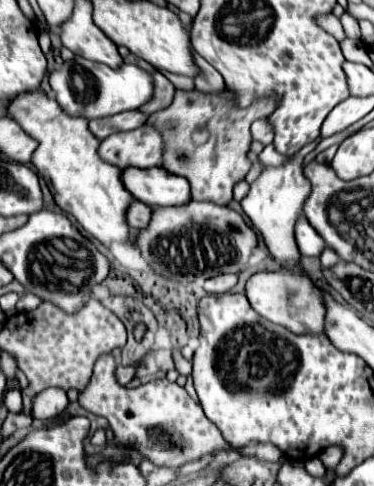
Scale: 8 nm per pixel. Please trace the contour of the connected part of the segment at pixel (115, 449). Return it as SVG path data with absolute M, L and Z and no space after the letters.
M112 355L100 357L94 365L94 375L90 379L90 385L80 393L78 399L86 411L104 417L114 431L114 439L108 441L100 453L92 453L86 457L86 465L90 469L96 469L102 463L106 465L126 463L130 457L124 453L124 449L134 449L142 459L152 461L156 467L168 467L168 469L178 469L184 463L198 461L216 451L236 451L242 457L254 457L260 461L274 461L274 463L286 461L282 453L270 443L252 441L244 447L232 447L222 437L220 429L204 415L200 403L196 403L178 383L170 383L168 379L152 379L136 389L126 389L118 385L114 369L116 361L112 359Z

